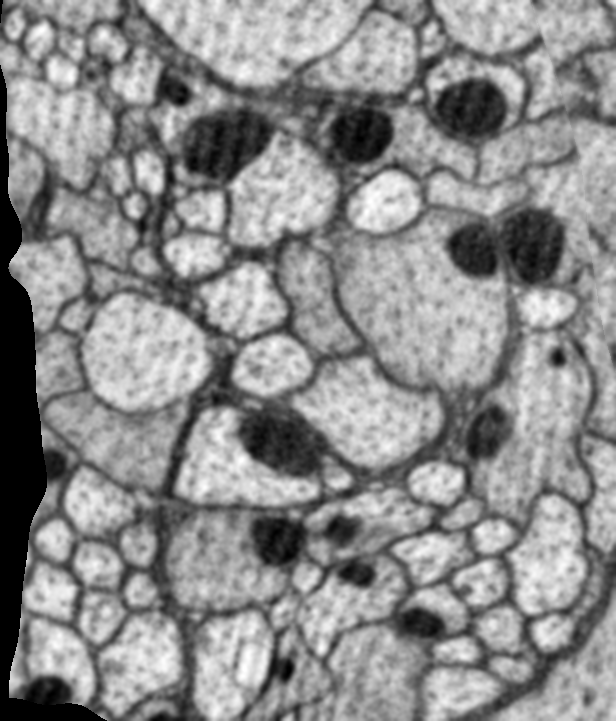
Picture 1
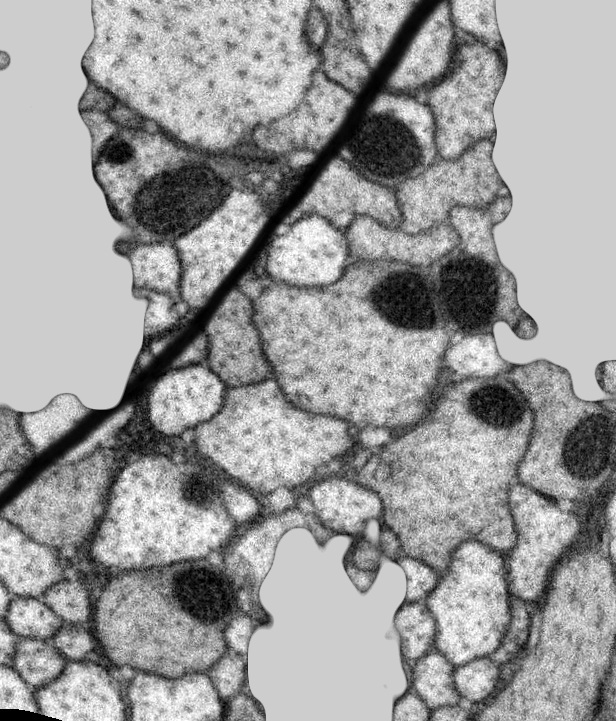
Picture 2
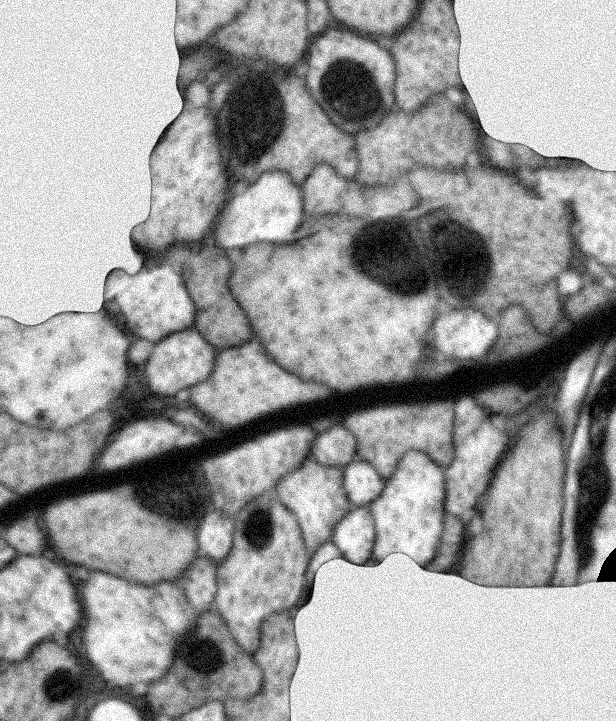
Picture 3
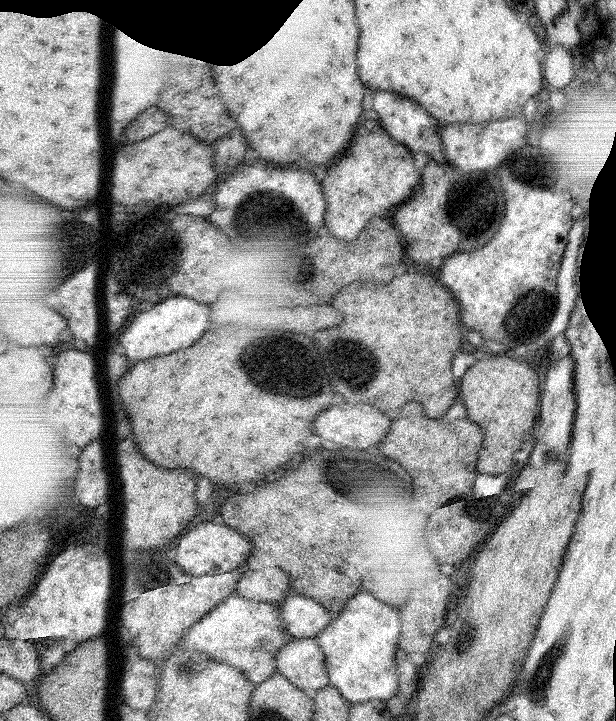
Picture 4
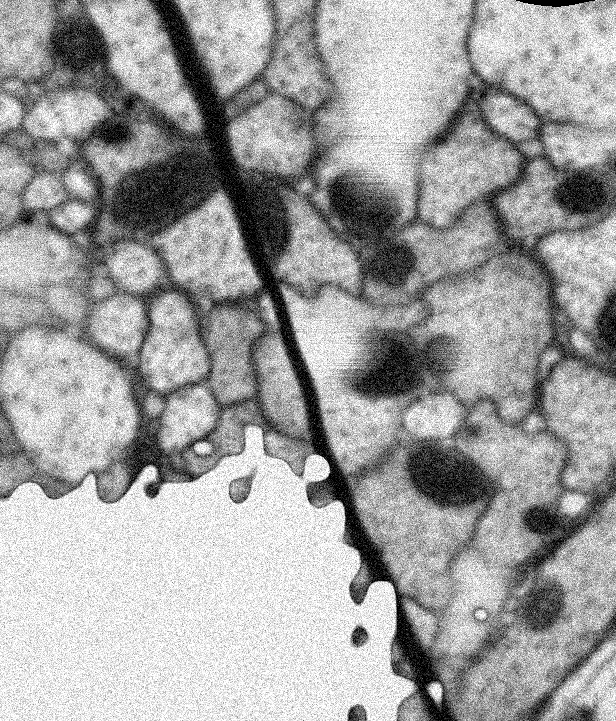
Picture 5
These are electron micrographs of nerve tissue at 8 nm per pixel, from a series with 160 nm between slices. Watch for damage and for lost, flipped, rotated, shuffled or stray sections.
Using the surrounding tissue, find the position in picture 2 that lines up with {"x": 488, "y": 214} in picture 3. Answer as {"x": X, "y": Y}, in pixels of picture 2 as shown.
{"x": 479, "y": 243}

